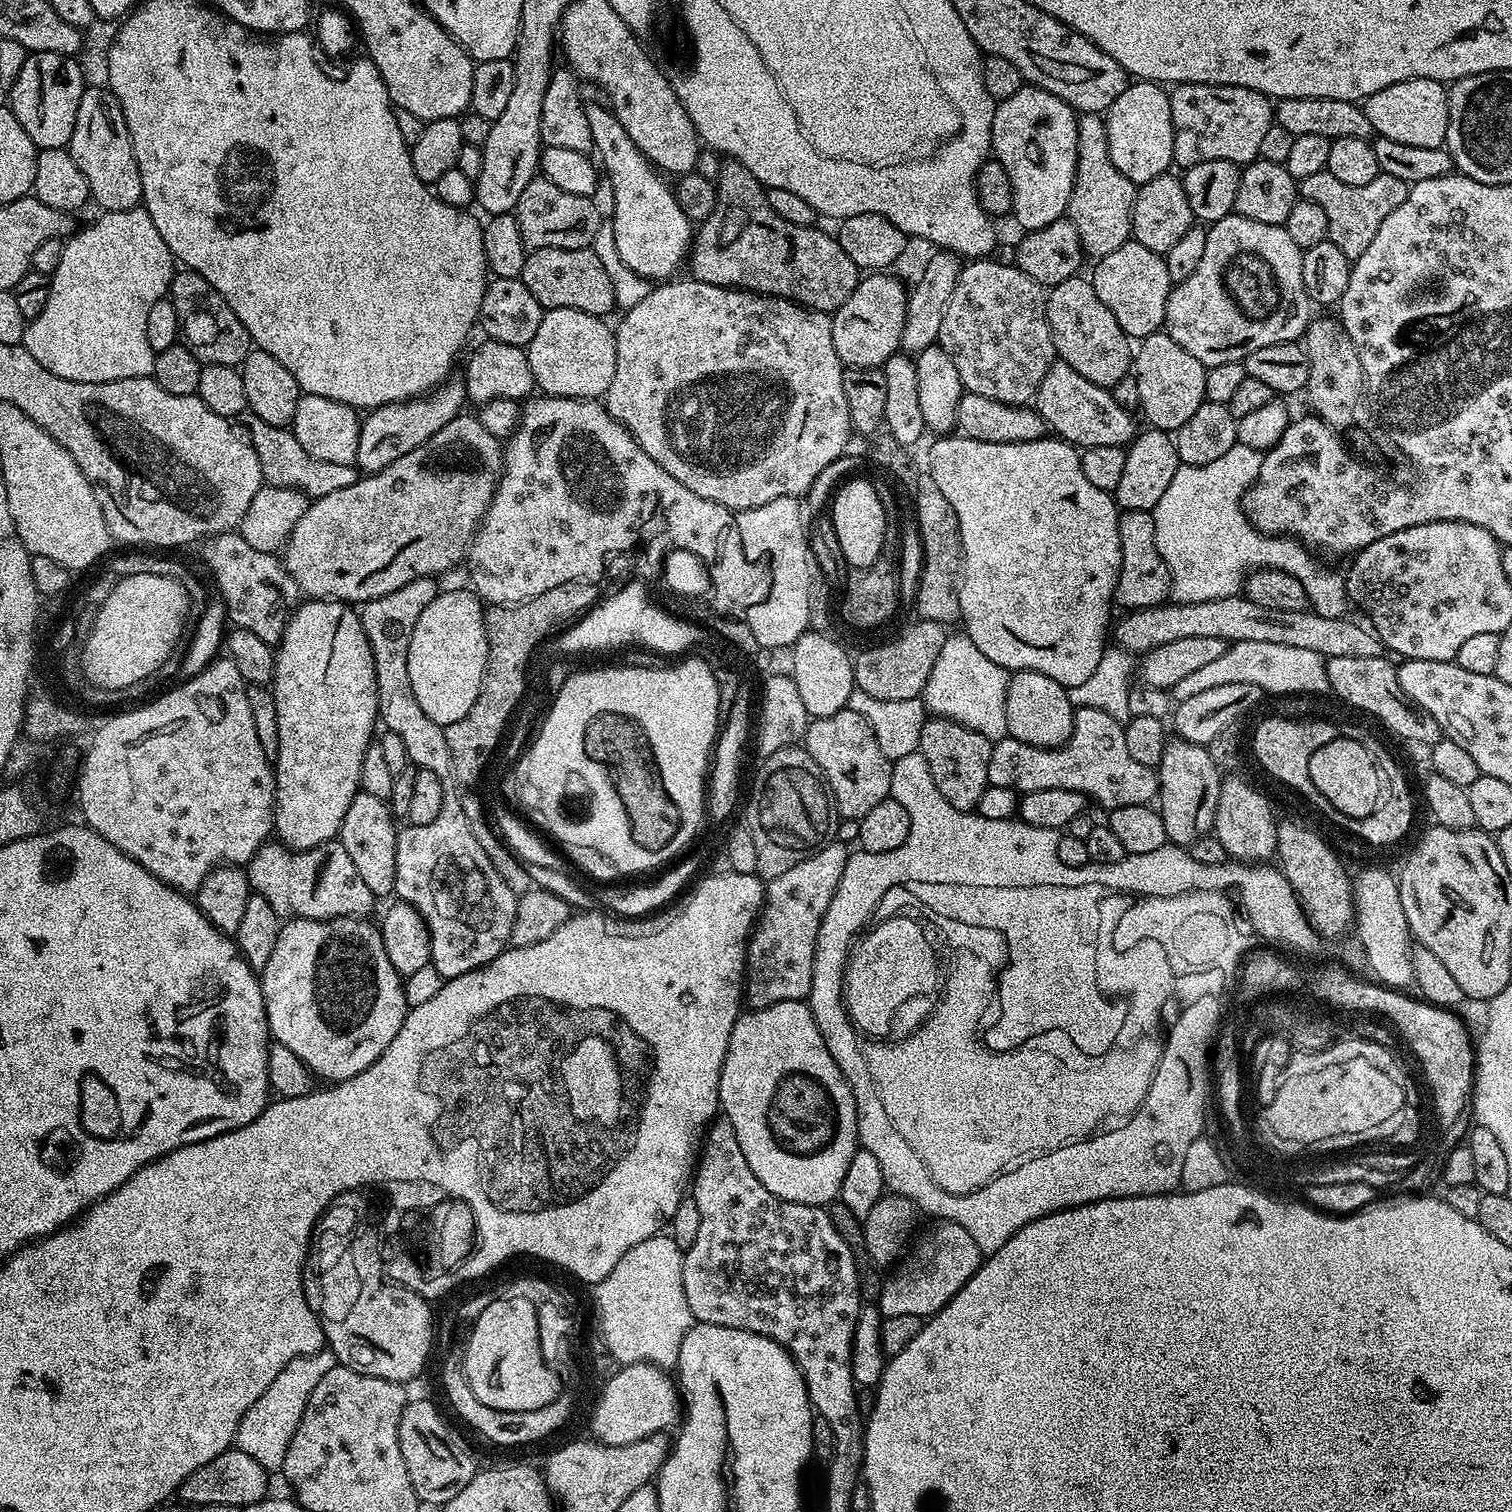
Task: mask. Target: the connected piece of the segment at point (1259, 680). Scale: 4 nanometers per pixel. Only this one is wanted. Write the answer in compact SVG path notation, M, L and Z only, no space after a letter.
M1238 642L1229 643L1226 654L1182 678L1178 686L1170 689L1170 696L1173 701L1179 702L1194 694L1202 694L1202 690L1238 682L1258 686L1261 693L1277 692L1280 696L1292 696L1295 692L1329 691L1325 657L1314 654L1314 650L1302 650L1302 646L1278 646L1275 642Z

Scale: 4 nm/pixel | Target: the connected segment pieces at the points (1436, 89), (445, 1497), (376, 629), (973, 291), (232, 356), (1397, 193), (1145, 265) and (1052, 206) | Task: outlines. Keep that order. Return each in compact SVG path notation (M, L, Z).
M1414 78L1406 82L1394 82L1394 86L1386 86L1386 90L1378 90L1378 94L1370 94L1368 99L1363 101L1362 107L1376 136L1385 136L1394 142L1402 142L1402 146L1445 147L1444 139L1448 125L1448 88L1441 81Z
M409 1399L398 1422L398 1446L402 1450L402 1462L406 1462L406 1474L410 1474L410 1486L425 1505L442 1506L474 1478L478 1463L472 1457L468 1444L440 1417L440 1412L428 1400Z
M430 576L414 578L414 582L406 582L406 586L382 594L382 598L365 600L358 611L362 630L366 630L370 642L370 654L374 656L379 723L402 738L402 746L406 746L409 761L416 768L434 770L447 777L452 771L452 759L450 746L446 746L446 734L434 718L426 718L422 706L418 706L418 698L414 698L414 686L410 686L410 638L414 638L414 626L418 626L422 610L426 610L438 594L436 584Z
M938 250L927 263L922 278L911 285L900 348L905 353L915 354L938 341L940 348L950 354L950 362L954 362L958 378L967 391L982 394L982 398L994 398L994 402L1027 405L1035 397L1046 370L1057 359L1044 313L1045 289L1015 264L1002 266L991 258L976 258L965 263L968 265L961 272L960 264L961 257L955 252Z
M180 270L172 277L170 299L174 310L178 310L180 340L200 360L201 365L221 364L239 366L244 363L254 345L246 326L238 322L238 314L230 310L226 298L202 278L202 274Z
M1325 170L1318 174L1310 174L1310 178L1299 181L1298 192L1303 199L1318 202L1318 206L1322 206L1322 211L1326 214L1328 239L1332 240L1334 246L1338 246L1338 250L1342 250L1342 254L1346 254L1346 258L1351 262L1357 260L1366 251L1366 246L1370 246L1374 234L1378 234L1378 229L1382 226L1382 221L1397 206L1402 206L1402 202L1406 202L1409 187L1409 184L1402 182L1402 178L1394 178L1394 174L1386 174L1381 171L1371 182L1366 182L1366 186L1346 186L1346 182L1338 182L1338 178L1334 178L1334 174Z
M1128 239L1114 254L1106 254L1095 261L1096 269L1090 273L1094 294L1114 314L1118 326L1133 341L1145 340L1150 334L1161 331L1164 326L1166 302L1172 293L1174 281L1166 270L1166 262L1161 253L1146 250L1134 239Z
M1020 88L1018 94L997 103L992 123L992 152L1006 174L1010 174L1014 194L1011 215L1016 216L1025 233L1042 230L1042 226L1050 226L1050 222L1061 219L1067 213L1078 162L1078 113L1075 108L1041 88Z

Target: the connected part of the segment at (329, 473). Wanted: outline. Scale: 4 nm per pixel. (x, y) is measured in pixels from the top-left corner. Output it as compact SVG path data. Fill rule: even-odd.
M252 416L249 421L247 435L250 437L254 454L258 454L265 485L273 488L293 488L295 492L303 492L309 498L334 494L334 490L354 486L358 472L353 465L338 466L338 462L318 462L318 458L310 458L310 454L302 450L298 438L294 438L288 428L270 426L270 422L262 422L262 418L257 416Z

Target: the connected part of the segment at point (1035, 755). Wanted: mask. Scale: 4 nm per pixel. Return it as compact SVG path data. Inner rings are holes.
M1076 708L1075 714L1074 730L1061 748L1030 746L1026 742L1018 742L1009 735L1003 740L995 741L990 750L989 785L1008 787L1017 794L1034 790L1074 790L1085 796L1091 803L1093 800L1094 803L1101 804L1104 810L1111 810L1118 806L1152 804L1157 799L1160 790L1157 769L1142 766L1142 762L1132 757L1130 749L1126 747L1124 725L1098 709Z

